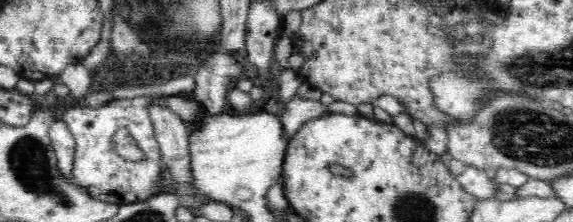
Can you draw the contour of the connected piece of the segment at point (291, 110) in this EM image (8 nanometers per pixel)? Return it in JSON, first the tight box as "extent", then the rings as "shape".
{"extent":[280,95,327,138],"shape":[[[294,95],[289,102],[285,103],[285,112],[280,120],[284,127],[285,137],[291,138],[311,120],[327,115],[327,106],[321,101],[310,100],[299,95]]]}

